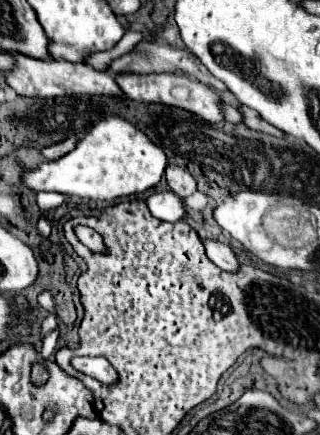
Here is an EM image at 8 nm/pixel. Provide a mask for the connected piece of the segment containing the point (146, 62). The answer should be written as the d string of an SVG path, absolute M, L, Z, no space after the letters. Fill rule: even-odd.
M138 43L134 51L128 55L122 55L114 61L110 61L108 71L118 73L162 73L162 71L186 71L190 77L214 87L224 89L224 83L210 75L202 63L198 63L198 57L192 55L188 49L172 49L158 43Z

